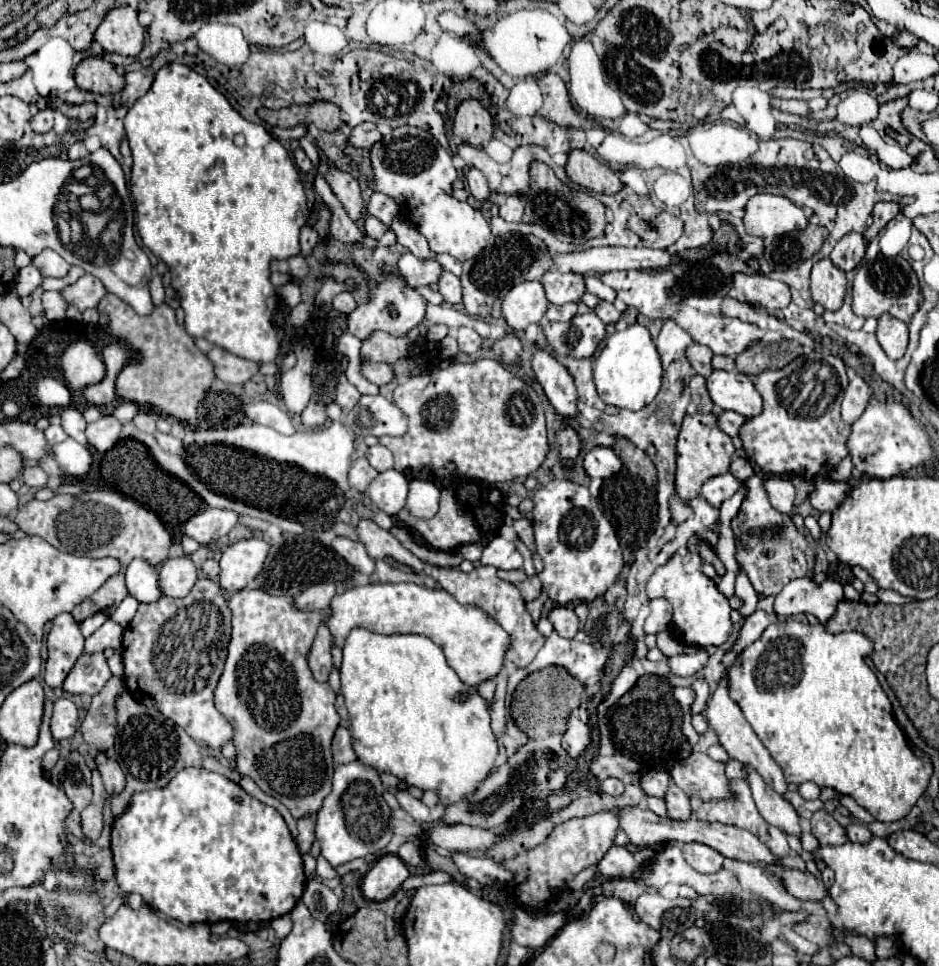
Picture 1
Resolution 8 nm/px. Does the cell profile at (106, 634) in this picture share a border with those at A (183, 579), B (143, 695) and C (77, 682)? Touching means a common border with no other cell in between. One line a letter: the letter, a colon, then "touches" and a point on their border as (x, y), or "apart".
A: apart
B: touches (122, 640)
C: touches (93, 652)

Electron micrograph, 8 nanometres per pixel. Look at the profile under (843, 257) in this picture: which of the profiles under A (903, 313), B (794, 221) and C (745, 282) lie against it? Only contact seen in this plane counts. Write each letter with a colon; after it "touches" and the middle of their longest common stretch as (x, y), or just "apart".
A: touches (856, 267)
B: apart
C: apart

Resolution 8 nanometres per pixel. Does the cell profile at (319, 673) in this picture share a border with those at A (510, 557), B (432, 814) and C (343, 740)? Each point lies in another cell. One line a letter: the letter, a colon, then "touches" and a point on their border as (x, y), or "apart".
A: apart
B: apart
C: apart

